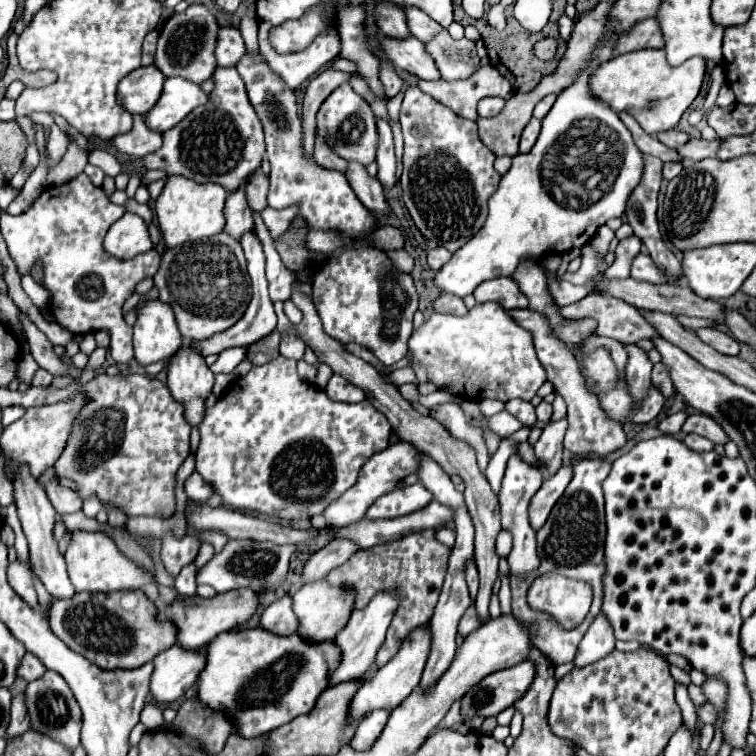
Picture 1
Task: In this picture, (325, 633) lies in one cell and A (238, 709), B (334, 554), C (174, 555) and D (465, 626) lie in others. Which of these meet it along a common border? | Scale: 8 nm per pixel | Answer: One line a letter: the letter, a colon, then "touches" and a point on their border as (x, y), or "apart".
A: touches (313, 640)
B: touches (315, 581)
C: apart
D: apart

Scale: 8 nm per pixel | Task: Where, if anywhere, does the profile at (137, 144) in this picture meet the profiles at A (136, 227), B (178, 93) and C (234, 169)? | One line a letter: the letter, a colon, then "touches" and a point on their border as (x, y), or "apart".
A: apart
B: touches (149, 127)
C: touches (149, 152)

